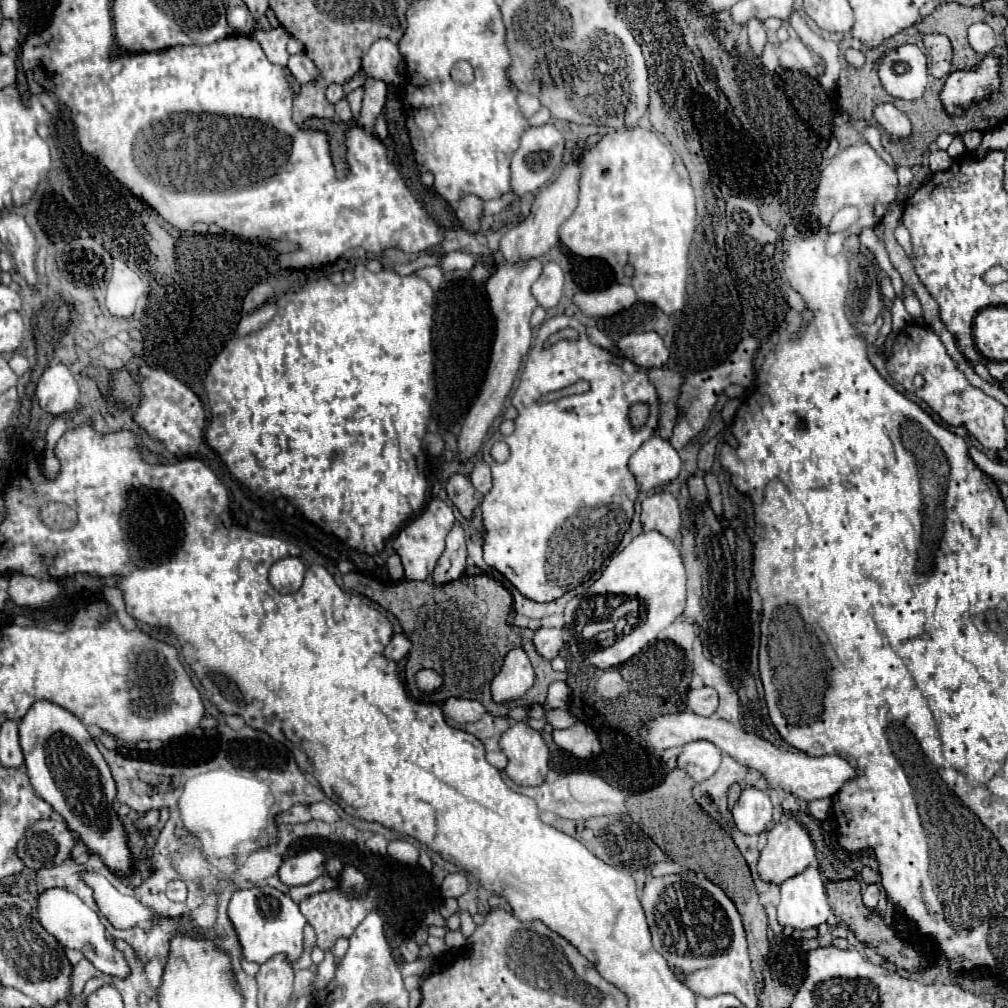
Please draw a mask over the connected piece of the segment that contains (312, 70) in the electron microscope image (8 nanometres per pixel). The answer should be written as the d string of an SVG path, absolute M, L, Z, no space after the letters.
M297 54L297 56L291 56L289 58L289 64L287 68L291 70L291 74L301 82L301 84L307 84L311 80L317 78L317 68L313 66L313 62L305 56L305 54Z

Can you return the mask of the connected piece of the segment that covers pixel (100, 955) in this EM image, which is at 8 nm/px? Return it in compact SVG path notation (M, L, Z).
M51 888L51 890L43 892L39 896L39 922L49 934L53 934L59 940L59 944L63 944L65 948L75 948L75 950L83 952L85 958L91 960L97 970L101 970L109 976L115 976L119 980L125 980L131 974L123 952L115 948L99 914L95 910L91 910L89 906L85 906L73 892L67 892L61 888Z

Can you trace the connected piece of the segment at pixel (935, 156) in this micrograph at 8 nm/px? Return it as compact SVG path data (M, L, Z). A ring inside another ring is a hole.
M933 150L929 154L929 168L939 168L939 172L945 172L951 168L951 164L953 160L945 150Z

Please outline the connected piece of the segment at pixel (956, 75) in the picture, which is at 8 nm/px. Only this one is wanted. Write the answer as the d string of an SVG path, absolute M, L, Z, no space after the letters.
M987 56L971 72L951 72L941 92L945 110L963 112L969 108L971 102L981 102L989 92L997 90L999 88L997 70L999 70L997 58Z

